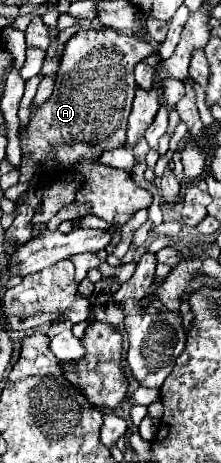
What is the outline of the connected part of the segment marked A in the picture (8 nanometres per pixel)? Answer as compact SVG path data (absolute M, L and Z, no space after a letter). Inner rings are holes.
M80 30L76 36L72 36L62 52L60 68L56 74L56 84L52 96L40 104L40 106L30 106L30 122L26 124L24 130L18 132L20 138L20 148L22 154L28 156L30 160L36 160L42 166L42 158L48 158L54 154L56 166L64 170L72 170L76 174L84 176L84 184L78 190L74 202L76 204L88 204L90 214L96 214L98 218L114 224L118 230L130 220L130 216L152 204L152 196L148 190L138 188L130 176L128 170L112 168L100 162L100 154L104 150L114 150L122 148L126 140L126 120L130 114L136 82L132 80L132 68L136 62L148 58L154 54L154 48L148 44L142 44L134 36L124 36L116 30Z

